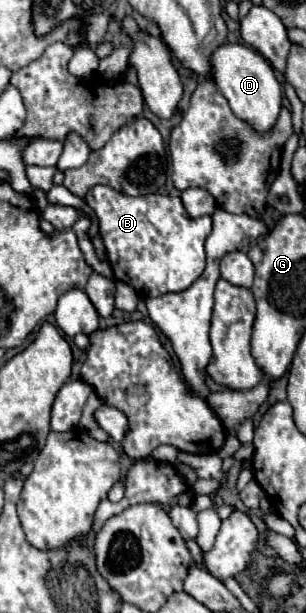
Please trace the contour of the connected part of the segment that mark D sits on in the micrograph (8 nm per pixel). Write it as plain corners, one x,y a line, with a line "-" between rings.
225,42
211,54
211,70
217,88
227,98
233,114
249,122
255,130
269,132
281,110
281,86
267,60
245,44

